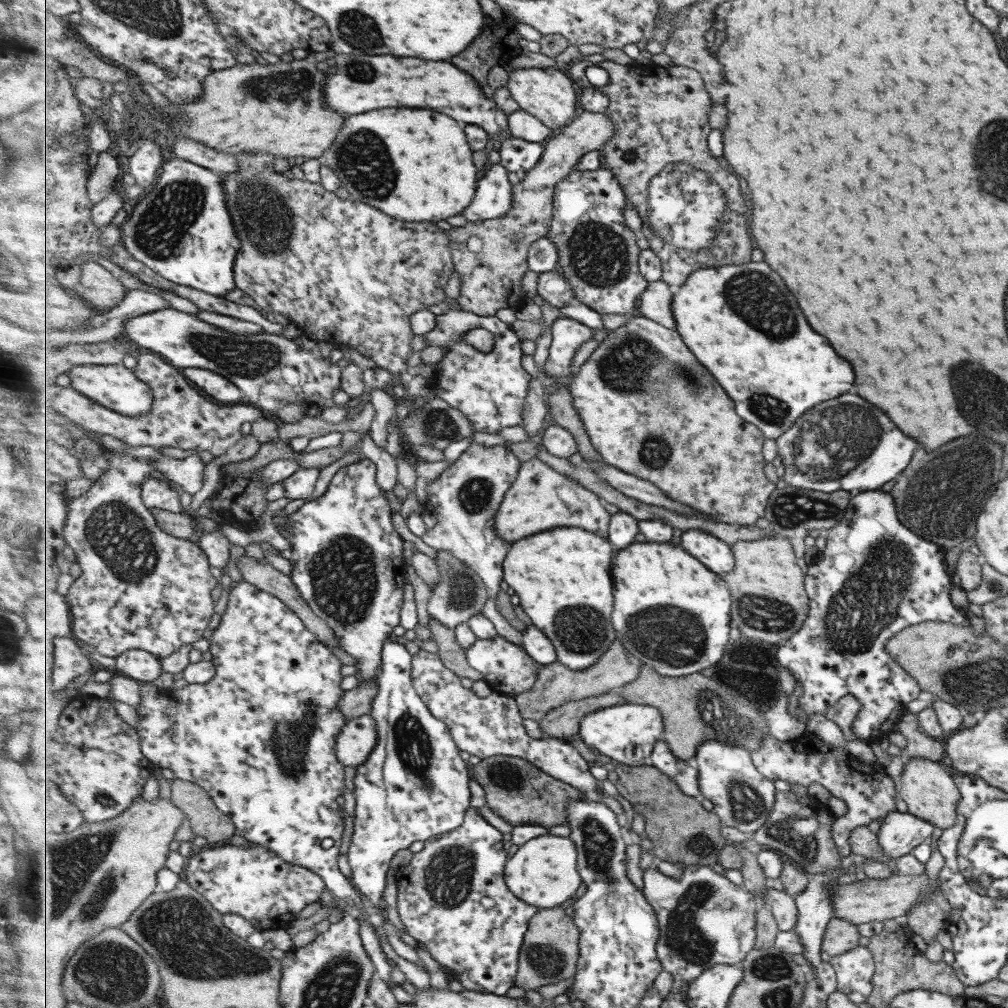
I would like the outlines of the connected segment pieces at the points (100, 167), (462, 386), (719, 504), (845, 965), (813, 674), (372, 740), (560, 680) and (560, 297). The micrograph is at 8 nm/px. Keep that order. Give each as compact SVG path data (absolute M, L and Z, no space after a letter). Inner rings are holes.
M100 152L99 162L87 182L87 192L89 192L89 198L93 200L93 204L97 204L109 195L116 183L118 173L115 158L107 152Z
M446 307L438 316L437 327L427 333L425 344L447 347L445 358L439 363L439 376L432 380L435 396L447 400L453 408L461 410L475 425L475 431L497 434L499 429L523 424L527 393L530 392L531 375L521 364L521 341L509 324L497 316L483 316L458 307ZM477 326L494 336L490 352L480 352L462 340L464 328Z
M636 315L628 318L622 327L608 331L605 339L599 343L589 359L580 366L578 373L572 377L570 389L571 393L573 393L573 405L575 405L575 409L579 411L581 419L585 423L585 428L593 446L603 456L603 461L606 463L616 466L619 470L651 481L655 486L661 488L671 500L677 500L677 502L681 502L685 506L691 506L695 510L703 512L703 514L709 514L709 516L713 516L713 519L717 519L718 522L741 526L755 525L759 518L765 516L765 508L769 504L769 496L776 489L775 483L769 480L767 474L765 474L767 462L763 458L763 442L765 442L766 435L755 424L743 420L735 412L735 402L727 396L727 392L721 388L721 384L707 370L699 370L699 368L705 368L705 366L687 348L687 344L679 336L679 331L675 332L669 327L662 326L661 323L655 322L654 319Z
M859 945L828 959L828 964L834 966L834 974L837 976L837 990L855 1005L865 1003L870 995L874 963L871 951Z
M873 489L867 492L860 492L852 495L849 507L845 510L843 518L840 522L827 529L825 536L825 546L823 550L817 553L817 560L811 565L807 565L806 575L806 595L810 596L810 613L803 621L803 626L799 632L796 632L789 640L781 643L779 651L777 651L777 661L781 667L784 667L793 675L794 679L801 684L803 694L798 699L798 709L800 713L805 714L805 718L809 714L824 714L827 709L837 704L841 697L853 695L858 699L859 706L857 716L854 718L852 729L855 732L855 738L864 741L867 738L875 737L878 734L889 733L895 729L896 723L905 710L905 705L915 698L922 696L919 685L915 684L915 680L910 678L908 672L902 670L899 664L892 660L892 656L887 654L885 644L892 638L894 634L906 629L909 626L919 624L923 621L941 621L958 625L969 625L967 616L961 610L955 608L950 602L949 591L952 588L954 578L946 571L947 567L944 561L944 550L936 546L934 543L926 542L925 539L918 538L913 531L909 531L905 526L898 522L895 512L895 500L889 492L883 492L879 489Z
M373 715L348 721L338 738L338 759L346 767L359 767L379 744L379 731Z
M621 639L615 640L611 648L591 669L575 671L558 661L547 666L543 665L538 680L531 690L518 694L515 697L523 718L540 722L547 716L551 709L555 709L571 701L580 701L591 697L598 697L605 693L611 693L634 680L637 680L644 663L629 652Z
M556 270L539 275L537 291L545 302L560 309L576 301L570 279Z

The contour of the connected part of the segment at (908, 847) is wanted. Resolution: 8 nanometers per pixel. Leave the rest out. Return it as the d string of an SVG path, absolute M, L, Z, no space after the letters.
M889 812L877 829L877 844L887 858L910 853L918 844L926 842L934 828L931 822L908 813Z

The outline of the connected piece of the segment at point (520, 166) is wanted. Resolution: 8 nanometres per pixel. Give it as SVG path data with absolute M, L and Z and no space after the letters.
M513 136L499 148L500 163L511 172L528 173L543 158L545 143L529 142Z

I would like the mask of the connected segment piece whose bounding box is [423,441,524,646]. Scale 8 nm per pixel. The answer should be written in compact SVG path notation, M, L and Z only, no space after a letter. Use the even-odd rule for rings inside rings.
M471 443L457 462L446 468L437 478L431 480L426 488L428 510L439 516L441 528L431 528L423 540L437 548L455 556L458 560L481 577L487 588L488 598L483 614L490 618L498 630L498 634L523 646L524 631L513 627L509 619L498 608L498 595L501 582L504 580L504 563L510 553L511 542L504 540L496 530L499 509L517 480L522 469L522 462L513 454L513 450L504 445L483 446ZM435 506L439 506L436 508Z

